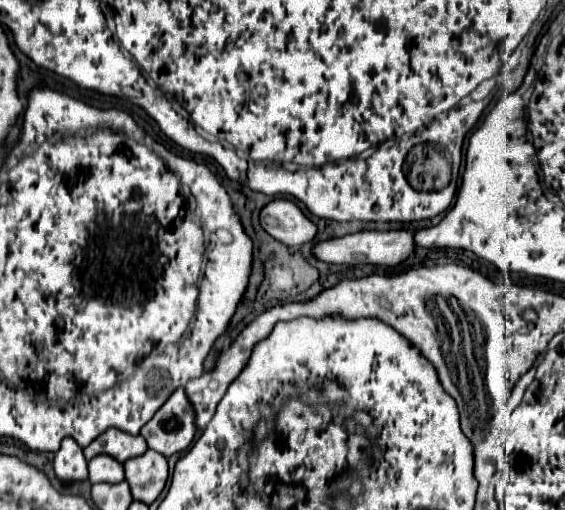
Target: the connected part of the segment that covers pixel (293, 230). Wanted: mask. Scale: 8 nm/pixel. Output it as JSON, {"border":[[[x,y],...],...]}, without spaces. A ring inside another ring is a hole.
{"border":[[[275,199],[261,211],[261,227],[287,247],[301,247],[315,239],[317,225],[287,199]]]}

